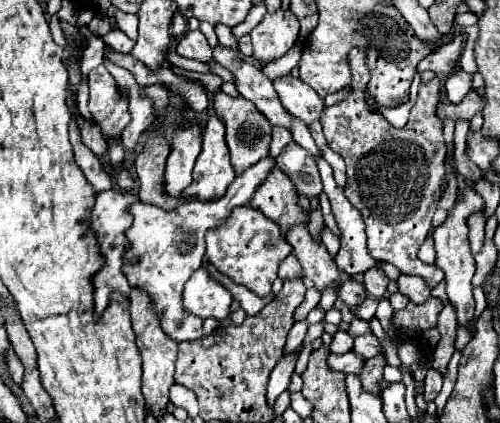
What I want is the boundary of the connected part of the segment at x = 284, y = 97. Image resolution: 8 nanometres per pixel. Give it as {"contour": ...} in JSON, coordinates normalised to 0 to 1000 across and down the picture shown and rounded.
{"contour":[[[564,180],[548,189],[548,208],[560,227],[564,251],[604,284],[612,298],[620,298],[628,284],[640,284],[648,265],[648,236],[600,184],[588,180]]]}

